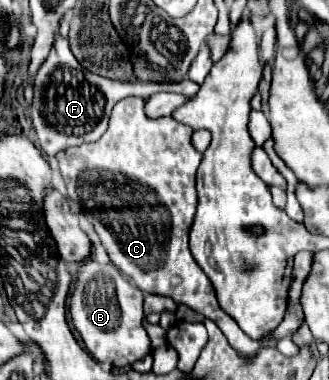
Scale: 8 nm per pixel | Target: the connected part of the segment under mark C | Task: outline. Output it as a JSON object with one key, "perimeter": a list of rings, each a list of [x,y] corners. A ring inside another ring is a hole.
{"perimeter":[[[129,96],[115,104],[111,120],[109,120],[109,128],[101,136],[99,142],[83,144],[67,152],[61,152],[57,156],[59,172],[69,192],[73,194],[73,198],[81,204],[83,212],[93,218],[95,232],[99,234],[101,244],[105,246],[111,262],[123,274],[127,274],[141,292],[171,296],[175,302],[187,304],[195,312],[213,320],[223,330],[229,344],[235,346],[241,354],[253,356],[259,350],[259,342],[243,334],[243,330],[235,324],[235,320],[219,308],[215,290],[211,288],[209,278],[205,278],[205,272],[199,268],[199,264],[193,260],[189,252],[189,228],[193,224],[195,208],[197,208],[195,172],[203,156],[201,152],[193,148],[191,134],[193,130],[189,126],[177,122],[171,116],[149,118],[145,114],[145,98]]]}

